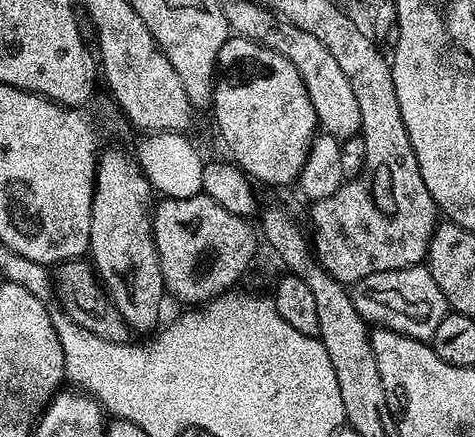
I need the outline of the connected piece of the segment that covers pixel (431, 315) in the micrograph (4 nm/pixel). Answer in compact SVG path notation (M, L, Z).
M428 267L400 268L371 274L357 284L352 285L351 295L355 310L370 325L390 328L409 336L413 340L432 341L439 322L443 322L445 313L450 311L449 303L443 298L443 290L431 278Z

